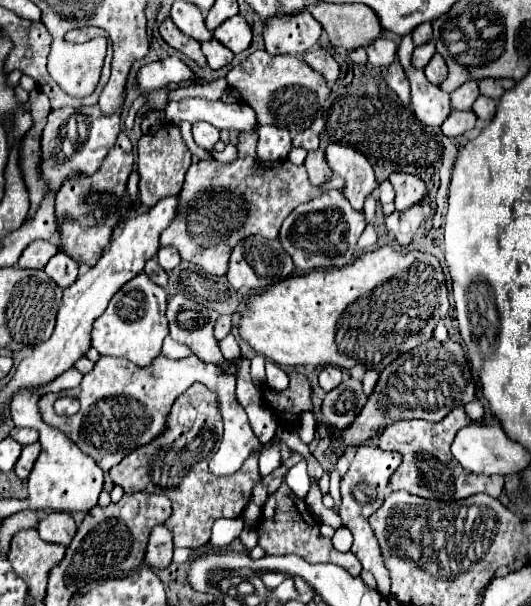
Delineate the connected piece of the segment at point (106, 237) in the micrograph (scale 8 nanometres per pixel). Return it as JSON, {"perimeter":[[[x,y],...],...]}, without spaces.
{"perimeter":[[[120,133],[116,145],[110,149],[102,167],[94,175],[90,177],[82,175],[72,181],[64,181],[64,187],[56,197],[56,215],[64,219],[64,223],[60,223],[62,225],[60,247],[78,263],[94,265],[98,261],[100,253],[106,249],[110,241],[114,225],[126,213],[126,207],[130,203],[126,195],[126,181],[132,173],[132,165],[134,165],[132,143],[126,133]]]}

